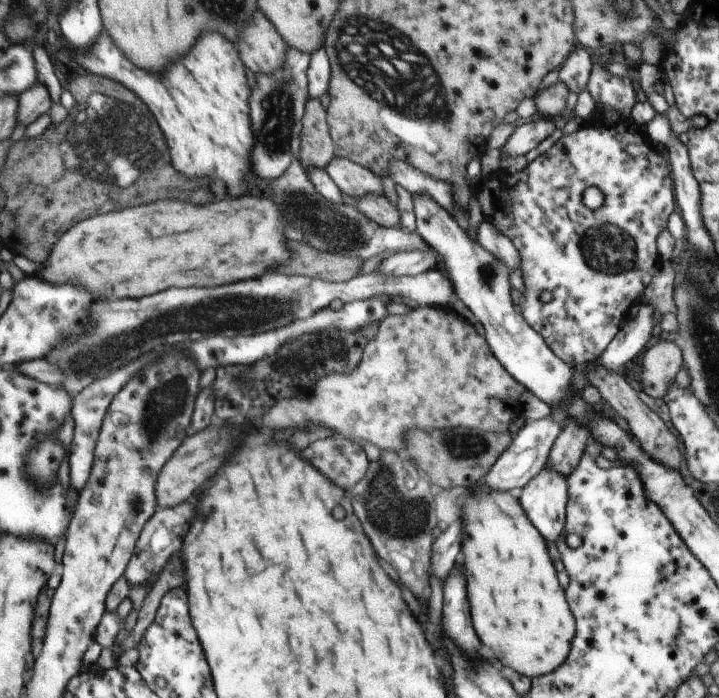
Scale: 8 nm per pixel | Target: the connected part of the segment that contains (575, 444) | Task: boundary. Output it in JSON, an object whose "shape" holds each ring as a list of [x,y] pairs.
{"shape":[[[568,419],[551,446],[545,468],[553,467],[566,480],[575,464],[579,462],[585,444],[591,438],[587,428],[579,426],[575,420]]]}

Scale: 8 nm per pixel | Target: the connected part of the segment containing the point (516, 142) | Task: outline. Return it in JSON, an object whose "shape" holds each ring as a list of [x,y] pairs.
{"shape":[[[537,118],[537,120],[516,126],[505,144],[498,149],[499,158],[503,158],[503,156],[509,156],[509,158],[511,156],[525,156],[527,152],[545,140],[560,123],[559,119]]]}

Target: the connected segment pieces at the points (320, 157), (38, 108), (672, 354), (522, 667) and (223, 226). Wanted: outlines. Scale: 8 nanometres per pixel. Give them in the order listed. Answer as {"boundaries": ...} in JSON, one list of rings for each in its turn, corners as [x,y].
{"boundaries":[[[[309,98],[301,117],[297,161],[307,174],[309,168],[324,168],[333,158],[333,142],[329,138],[325,110],[318,98]]],[[[35,83],[29,90],[25,90],[19,98],[17,123],[29,128],[43,114],[49,113],[50,108],[49,90],[45,88],[45,84]]],[[[658,340],[641,358],[642,392],[653,399],[661,399],[667,386],[674,382],[675,375],[683,364],[681,348],[675,342]]],[[[487,488],[464,490],[457,498],[457,506],[461,510],[461,530],[465,538],[461,540],[463,576],[471,622],[477,638],[483,646],[491,648],[493,656],[503,666],[509,666],[517,674],[535,678],[553,673],[566,662],[567,652],[570,652],[571,640],[575,634],[575,622],[565,604],[563,590],[557,584],[555,570],[547,556],[543,538],[527,519],[521,504],[509,492],[491,492]]],[[[239,196],[215,200],[207,206],[157,200],[81,221],[61,237],[35,276],[47,282],[75,282],[87,290],[95,290],[95,294],[107,294],[111,298],[143,298],[173,286],[219,286],[255,278],[255,274],[261,276],[271,266],[287,260],[289,252],[283,244],[281,226],[281,214],[271,206],[271,200]]]]}

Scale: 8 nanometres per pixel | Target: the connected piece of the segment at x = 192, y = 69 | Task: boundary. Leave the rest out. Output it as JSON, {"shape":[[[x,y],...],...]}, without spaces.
{"shape":[[[105,30],[91,52],[74,52],[69,46],[68,49],[71,51],[72,60],[84,70],[125,84],[129,90],[135,90],[135,94],[139,94],[151,106],[163,132],[167,134],[171,156],[173,156],[172,162],[175,164],[173,167],[176,170],[185,172],[189,176],[207,174],[213,180],[219,178],[227,186],[229,196],[239,196],[245,190],[243,176],[254,170],[251,166],[252,151],[255,146],[254,130],[251,119],[247,118],[247,98],[251,96],[249,96],[245,70],[241,66],[242,60],[239,60],[235,45],[225,40],[219,32],[203,34],[203,42],[199,42],[199,46],[195,46],[195,50],[187,54],[187,58],[179,58],[179,62],[173,62],[165,70],[167,82],[163,82],[163,74],[147,74],[147,70],[141,70],[139,66],[135,66],[131,58],[127,58],[127,54],[119,46],[115,46],[113,38]]]}

